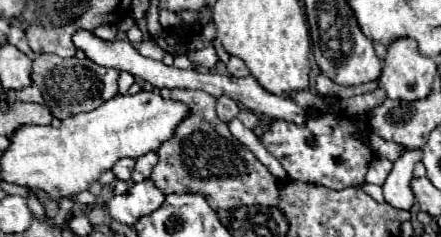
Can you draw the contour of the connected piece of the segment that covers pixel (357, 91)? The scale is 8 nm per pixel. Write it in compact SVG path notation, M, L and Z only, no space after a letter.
M323 73L317 77L317 91L319 95L339 95L343 99L351 97L351 95L363 95L367 91L375 91L379 87L379 81L369 81L357 87L345 87L345 85L337 85L333 83L329 77L325 77Z

